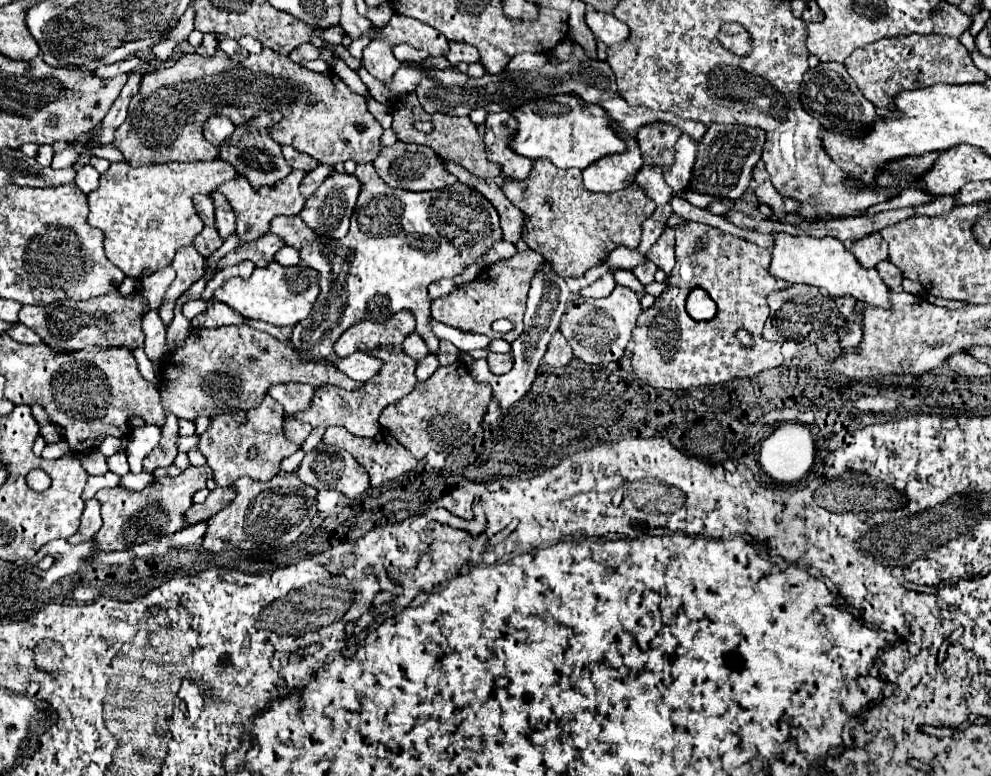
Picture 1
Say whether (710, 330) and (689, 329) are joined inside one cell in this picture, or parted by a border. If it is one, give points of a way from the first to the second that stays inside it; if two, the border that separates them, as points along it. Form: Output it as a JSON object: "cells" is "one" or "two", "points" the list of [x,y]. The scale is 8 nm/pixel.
{"cells":"one","points":[[699,334]]}

